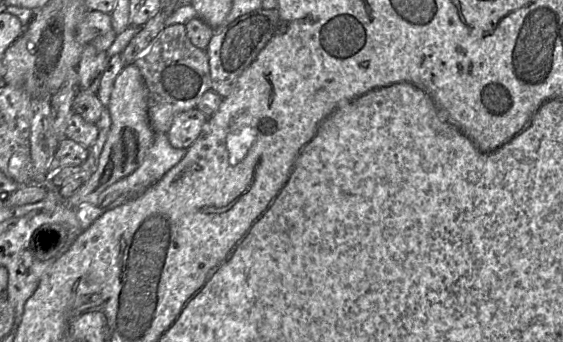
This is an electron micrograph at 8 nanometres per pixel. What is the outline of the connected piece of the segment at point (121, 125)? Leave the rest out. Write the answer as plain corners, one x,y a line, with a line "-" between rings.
125,65
119,73
106,109
112,120
107,141
95,170
85,178
82,186
74,194
64,200
72,209
96,201
107,187
133,173
142,164
153,143
155,133
148,118
148,91
136,65

